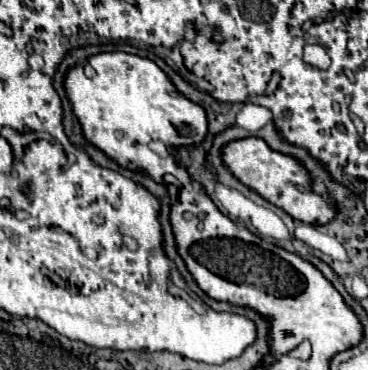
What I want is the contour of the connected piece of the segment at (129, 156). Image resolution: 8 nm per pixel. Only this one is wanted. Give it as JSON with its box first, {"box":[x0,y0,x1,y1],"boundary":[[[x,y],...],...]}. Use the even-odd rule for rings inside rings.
{"box":[64,51,206,187],"boundary":[[[110,51],[90,57],[88,65],[92,65],[94,77],[86,77],[84,65],[74,65],[64,77],[64,89],[82,125],[84,139],[122,169],[138,169],[152,179],[162,179],[162,175],[172,173],[180,185],[192,187],[188,173],[174,161],[158,157],[148,149],[148,143],[155,138],[172,147],[200,141],[206,135],[206,111],[184,99],[164,71],[146,57]],[[184,127],[190,127],[190,131],[184,133]]]}

